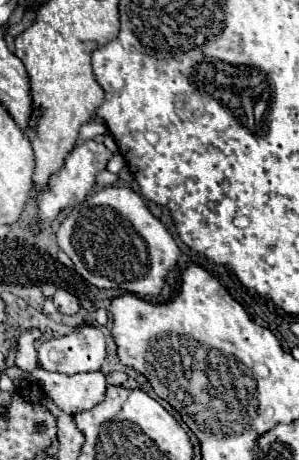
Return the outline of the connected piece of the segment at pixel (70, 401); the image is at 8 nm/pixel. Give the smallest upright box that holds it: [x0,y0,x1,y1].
[31,369,105,415]

